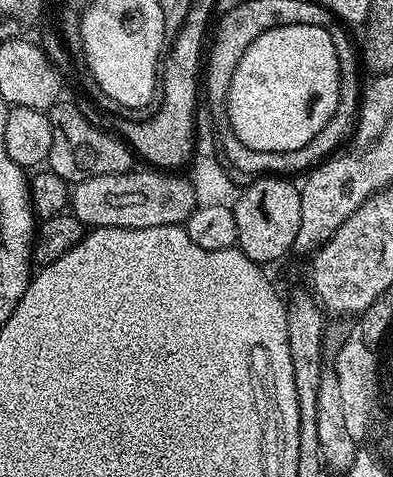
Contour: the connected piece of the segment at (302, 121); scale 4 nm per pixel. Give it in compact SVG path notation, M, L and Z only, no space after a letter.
M311 24L275 26L251 41L250 47L238 60L224 108L224 113L229 114L228 129L247 147L263 152L302 148L335 116L342 77L343 69L333 43L333 34L326 27Z

